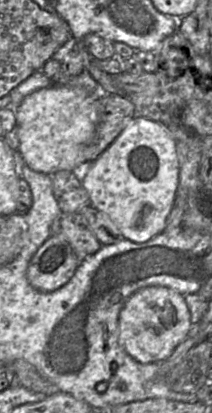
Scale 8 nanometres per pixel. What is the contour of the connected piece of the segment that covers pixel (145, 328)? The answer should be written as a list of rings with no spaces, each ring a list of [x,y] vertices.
[[[149,286],[134,293],[120,311],[118,323],[119,345],[142,364],[160,363],[167,359],[193,328],[184,296],[162,286]]]

